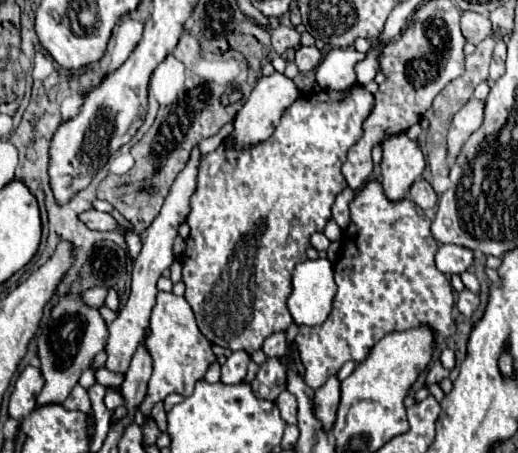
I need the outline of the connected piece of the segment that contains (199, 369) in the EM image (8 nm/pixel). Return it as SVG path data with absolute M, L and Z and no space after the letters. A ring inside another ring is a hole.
M164 291L158 293L144 345L154 361L154 371L148 381L148 393L140 405L140 411L144 415L150 415L152 407L158 401L164 401L166 395L170 393L190 397L196 381L200 381L208 371L208 367L218 361L210 341L198 331L190 305L186 303L184 297L176 297L174 293L164 293Z

